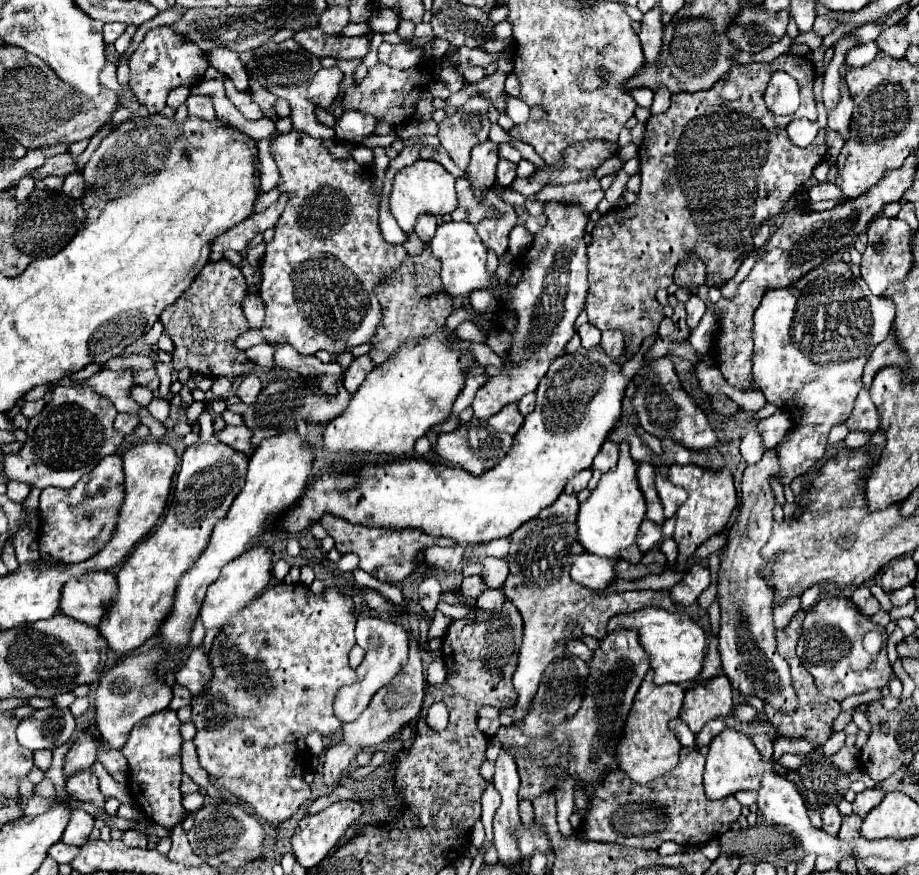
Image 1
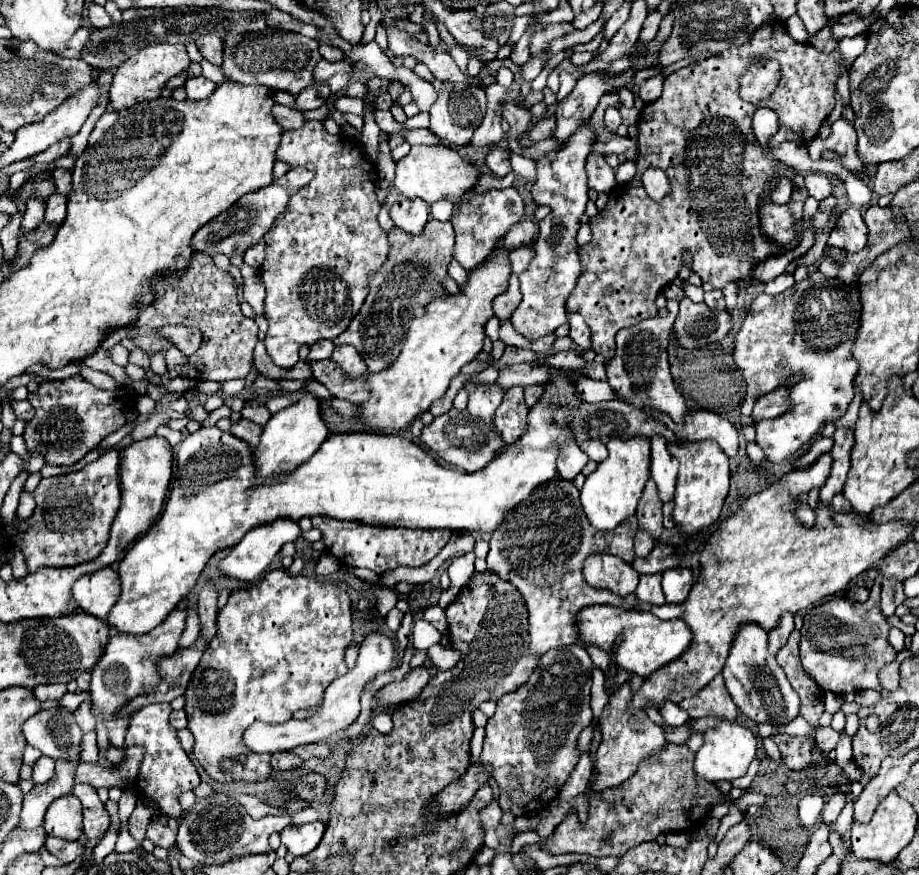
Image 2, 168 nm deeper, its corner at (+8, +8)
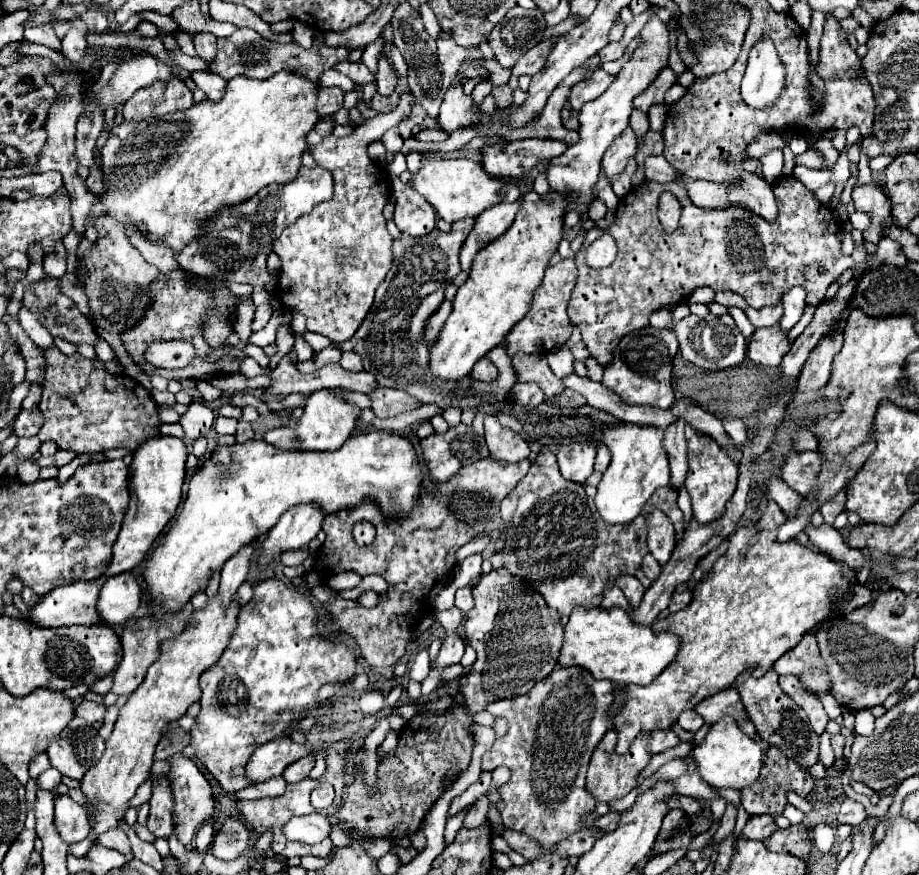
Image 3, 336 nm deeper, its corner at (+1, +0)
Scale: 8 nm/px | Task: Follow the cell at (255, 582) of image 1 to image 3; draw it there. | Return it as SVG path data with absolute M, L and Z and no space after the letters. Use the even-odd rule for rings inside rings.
M296 505L296 509L288 509L260 543L260 569L272 563L274 553L306 547L322 529L324 517L316 505Z

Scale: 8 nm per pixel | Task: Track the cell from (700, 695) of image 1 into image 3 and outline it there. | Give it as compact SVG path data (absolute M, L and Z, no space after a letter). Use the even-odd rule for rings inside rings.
M732 687L720 691L720 693L714 693L712 697L706 697L700 705L696 705L696 713L700 713L704 717L704 721L710 725L716 723L718 719L722 719L724 715L732 715L748 737L756 737L756 727L750 723L748 713L740 701L740 695Z

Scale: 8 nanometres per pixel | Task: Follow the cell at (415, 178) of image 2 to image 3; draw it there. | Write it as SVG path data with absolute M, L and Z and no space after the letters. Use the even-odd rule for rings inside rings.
M424 159L422 169L414 175L414 189L434 207L438 217L448 223L460 221L464 217L476 217L484 209L498 205L498 203L514 203L520 199L522 191L516 181L510 179L496 179L488 175L480 163L472 159Z

